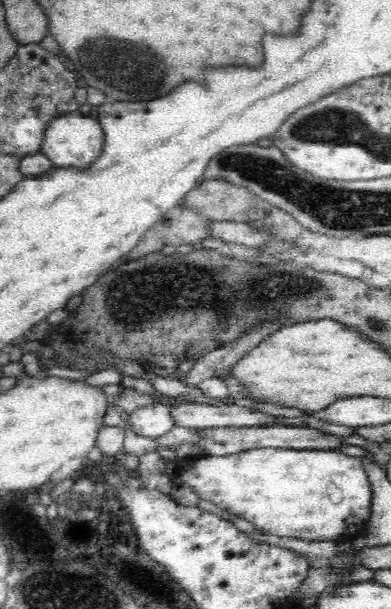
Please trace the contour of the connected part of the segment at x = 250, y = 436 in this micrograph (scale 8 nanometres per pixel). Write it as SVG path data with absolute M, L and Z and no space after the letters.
M268 425L262 427L248 426L236 428L224 426L224 428L198 428L196 435L200 435L201 444L206 447L206 453L211 456L230 456L244 450L253 448L293 448L294 450L327 450L334 446L340 446L340 437L325 434L311 427L286 427L280 425Z

